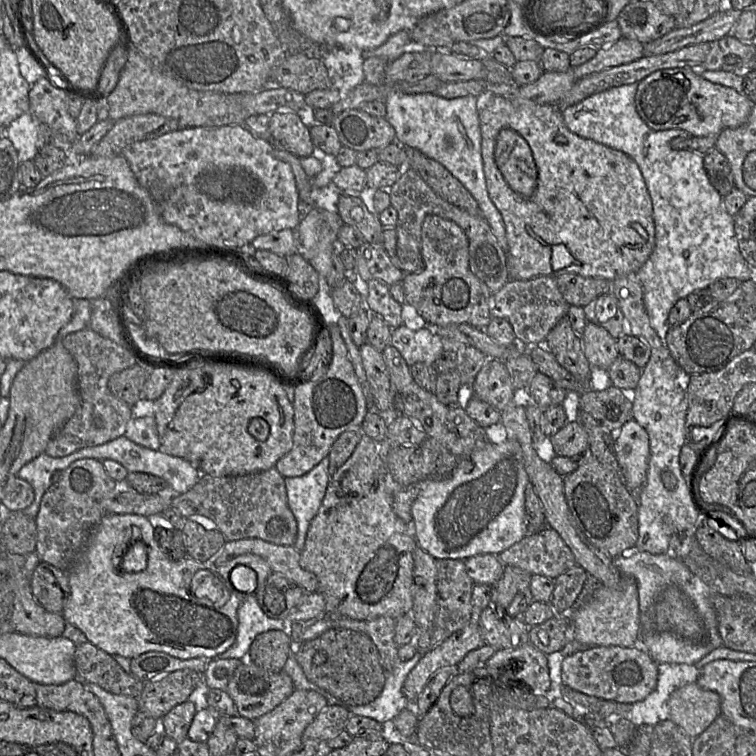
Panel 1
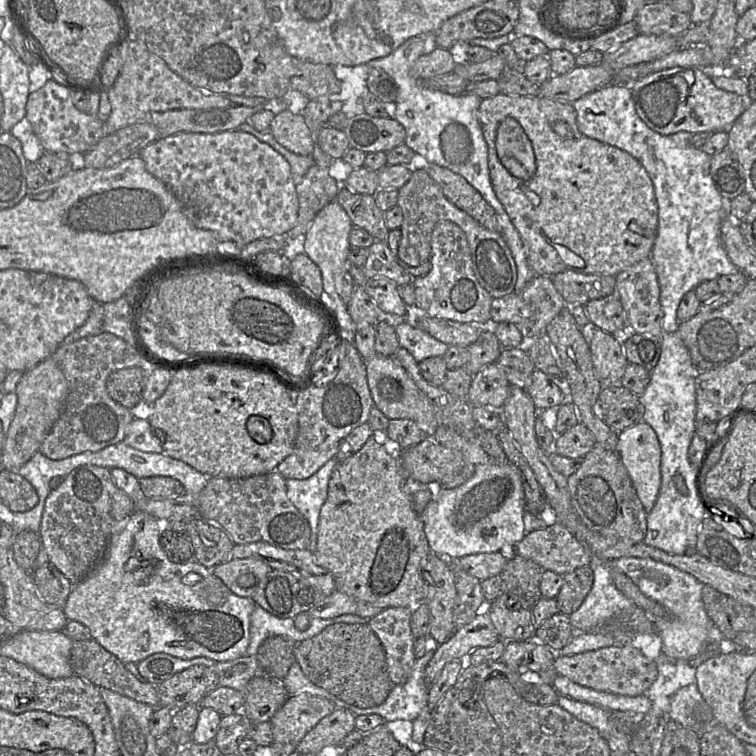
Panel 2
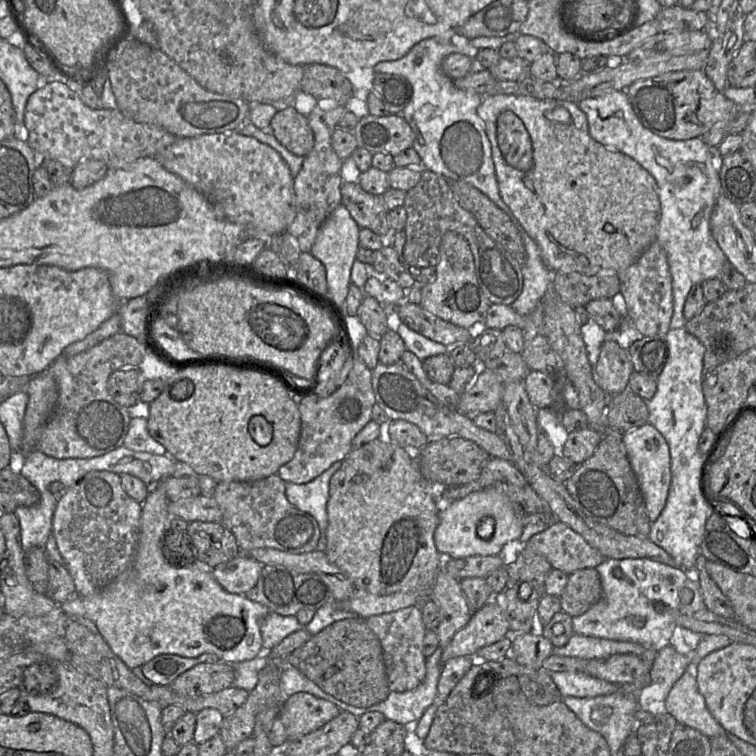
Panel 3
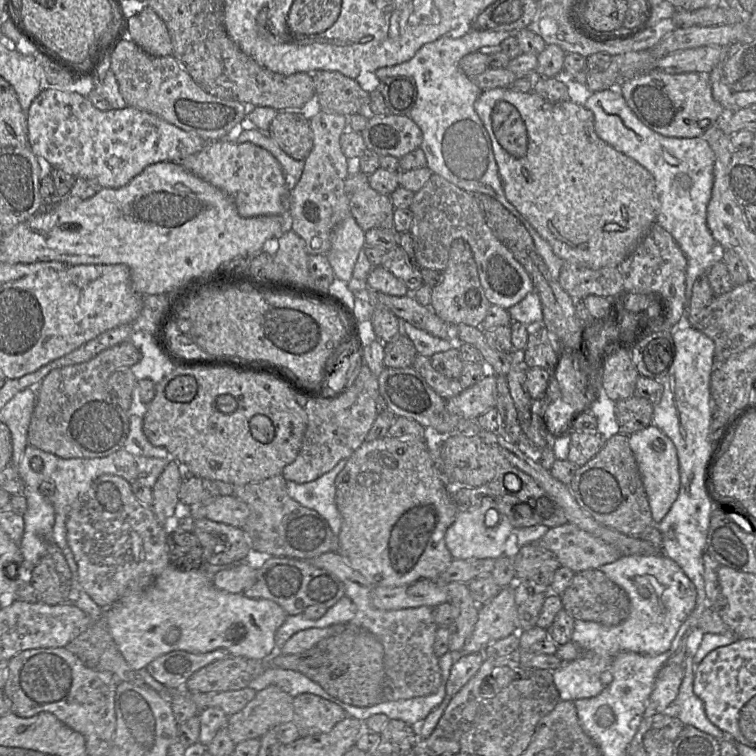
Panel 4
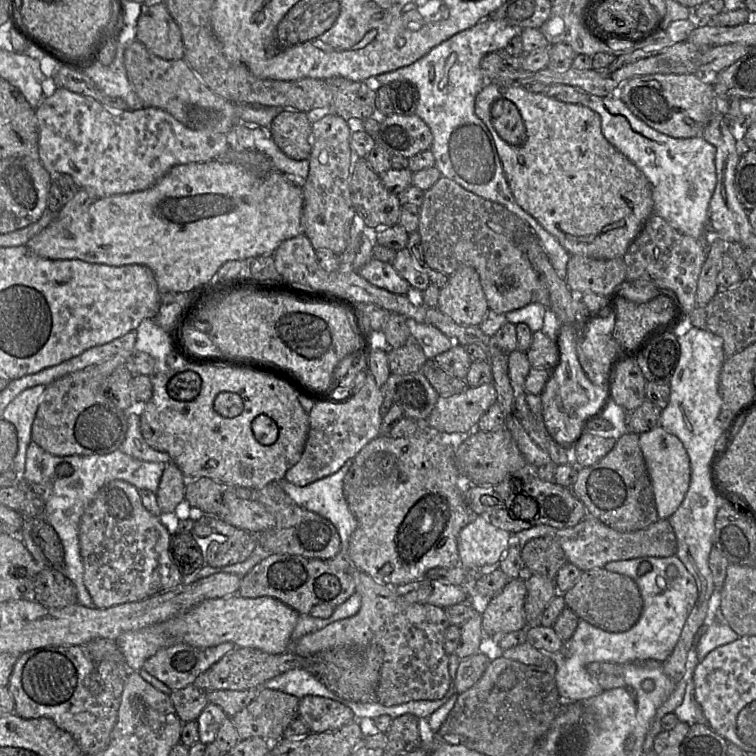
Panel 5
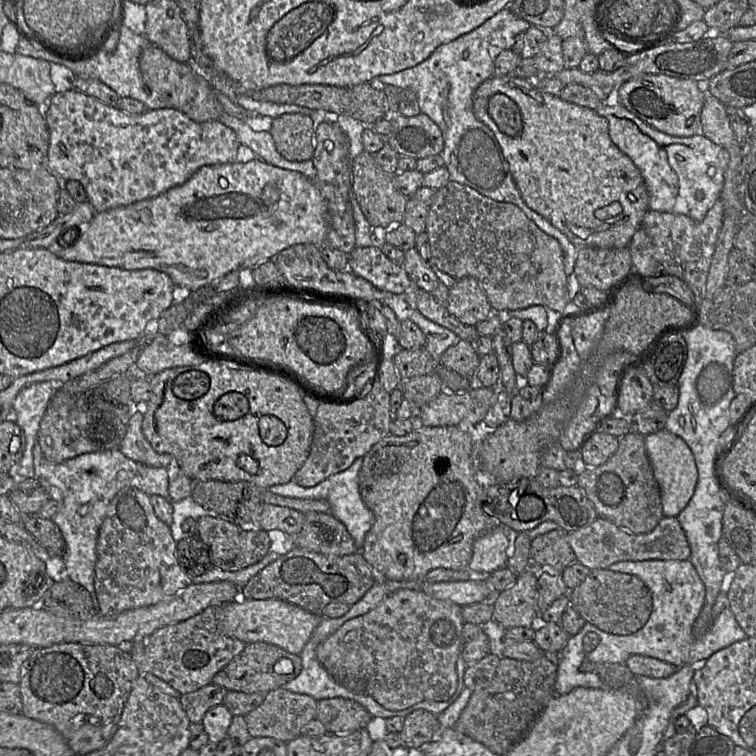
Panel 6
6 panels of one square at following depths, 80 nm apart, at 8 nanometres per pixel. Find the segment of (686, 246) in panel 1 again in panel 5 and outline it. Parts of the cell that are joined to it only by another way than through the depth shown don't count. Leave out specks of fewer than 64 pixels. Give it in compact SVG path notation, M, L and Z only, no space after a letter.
M614 94L590 96L588 108L601 117L607 141L626 156L651 184L653 213L681 234L701 238L709 229L709 203L716 187L716 148L703 137L673 138L662 134L637 118Z

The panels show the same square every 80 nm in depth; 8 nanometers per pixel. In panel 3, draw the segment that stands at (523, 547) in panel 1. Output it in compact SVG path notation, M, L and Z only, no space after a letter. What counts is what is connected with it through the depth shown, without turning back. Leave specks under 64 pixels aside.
M553 521L547 525L546 529L542 532L534 534L523 546L517 546L514 548L515 551L518 551L521 547L529 547L536 553L542 555L552 566L552 569L558 569L563 571L566 574L571 574L579 569L584 568L595 568L600 563L604 562L606 558L594 547L589 545L586 540L577 532L575 532L567 524L559 521Z

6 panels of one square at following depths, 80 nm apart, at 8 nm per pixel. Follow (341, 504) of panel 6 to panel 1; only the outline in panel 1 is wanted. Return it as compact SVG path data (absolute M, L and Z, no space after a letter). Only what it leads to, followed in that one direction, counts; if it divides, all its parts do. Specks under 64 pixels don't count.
M328 457L304 475L284 478L287 503L297 522L297 537L293 547L299 552L304 548L310 522L318 512L329 478Z

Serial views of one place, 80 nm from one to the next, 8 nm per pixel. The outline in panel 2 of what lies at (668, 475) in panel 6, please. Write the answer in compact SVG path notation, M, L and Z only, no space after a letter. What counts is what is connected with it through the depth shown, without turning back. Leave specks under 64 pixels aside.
M641 421L618 433L617 452L647 514L656 502L661 485L661 447L657 434L649 424Z

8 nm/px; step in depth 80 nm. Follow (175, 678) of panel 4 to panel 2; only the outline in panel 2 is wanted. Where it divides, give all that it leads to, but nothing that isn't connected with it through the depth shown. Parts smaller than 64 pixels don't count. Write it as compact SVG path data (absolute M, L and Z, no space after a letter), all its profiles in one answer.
M155 653L137 663L142 677L152 684L159 684L174 674L194 665L213 667L216 661L206 657L181 659L166 653Z

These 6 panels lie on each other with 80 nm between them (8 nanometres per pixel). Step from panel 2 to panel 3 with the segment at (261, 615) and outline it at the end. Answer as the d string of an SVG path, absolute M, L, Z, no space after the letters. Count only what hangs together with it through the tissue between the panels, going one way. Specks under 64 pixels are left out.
M269 612L260 623L263 650L270 651L290 634L303 630L308 624L301 624L295 615L283 616Z

